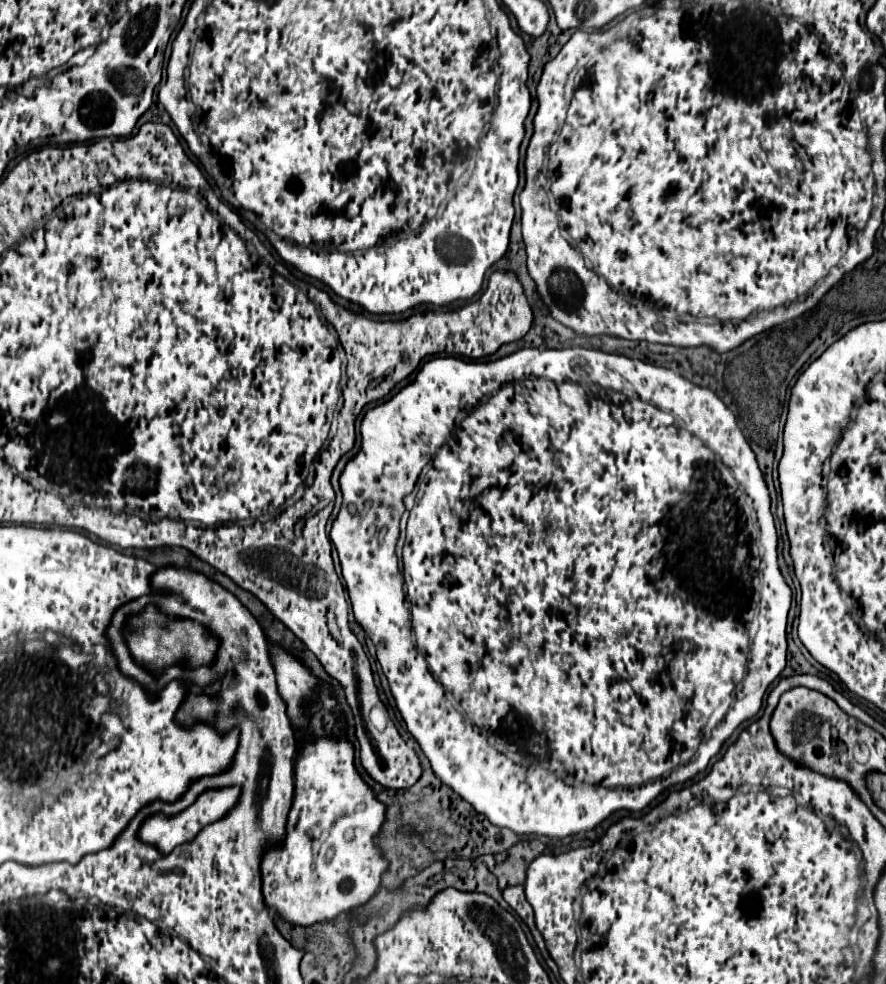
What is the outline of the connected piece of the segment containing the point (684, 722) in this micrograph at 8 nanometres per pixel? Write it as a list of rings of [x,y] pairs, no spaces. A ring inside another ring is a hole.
[[[584,347],[520,349],[486,363],[436,357],[424,363],[416,379],[392,399],[366,411],[360,431],[362,447],[339,479],[344,503],[330,531],[352,609],[356,611],[356,621],[376,645],[376,657],[388,677],[396,707],[434,773],[478,813],[486,815],[488,821],[520,835],[566,837],[594,829],[614,811],[642,811],[670,785],[684,783],[704,771],[732,731],[760,711],[768,685],[786,667],[786,621],[792,591],[778,567],[778,535],[767,484],[734,413],[714,391],[690,383],[672,369]],[[734,465],[742,465],[742,473],[736,473]],[[424,467],[442,469],[442,501],[436,501],[436,505],[432,505],[432,501],[420,501],[420,505],[412,507],[408,517],[402,555],[406,593],[412,605],[408,627],[404,625],[408,613],[400,613],[400,609],[408,609],[408,605],[394,547],[398,541],[398,523],[404,513],[404,497],[412,493],[414,481]],[[366,501],[376,505],[374,521],[356,519]],[[366,525],[376,525],[374,537],[366,533]],[[456,525],[468,525],[468,535],[462,533],[464,537],[458,545],[454,543],[454,537],[460,535],[460,531],[456,531],[460,527]],[[746,617],[751,620],[746,622]]]

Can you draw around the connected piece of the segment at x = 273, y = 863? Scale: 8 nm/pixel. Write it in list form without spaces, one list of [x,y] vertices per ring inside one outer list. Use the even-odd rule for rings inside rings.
[[[318,739],[298,746],[294,758],[294,796],[288,815],[286,841],[282,847],[266,851],[262,857],[262,893],[266,905],[278,911],[288,923],[314,925],[368,903],[380,889],[380,877],[386,871],[388,861],[376,849],[374,837],[384,823],[386,807],[376,801],[370,787],[362,781],[355,768],[352,743],[348,739]]]

